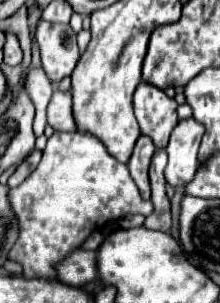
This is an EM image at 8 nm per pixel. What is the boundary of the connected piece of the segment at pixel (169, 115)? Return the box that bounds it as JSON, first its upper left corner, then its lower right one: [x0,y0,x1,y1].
[134,83,178,149]

